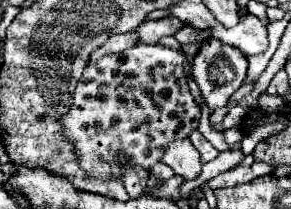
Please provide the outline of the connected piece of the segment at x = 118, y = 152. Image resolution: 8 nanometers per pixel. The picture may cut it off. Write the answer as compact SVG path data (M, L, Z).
M159 43L134 46L131 49L145 49L145 55L140 55L143 62L139 62L139 58L135 56L129 56L127 52L117 60L105 56L95 66L87 66L83 78L75 88L73 106L59 120L63 136L73 144L79 166L85 168L89 176L101 180L111 180L111 178L121 180L125 170L123 164L133 164L149 170L153 164L161 162L165 148L173 140L189 138L189 134L197 130L201 118L201 108L197 106L197 102L189 92L187 78L183 74L183 61L176 51Z

